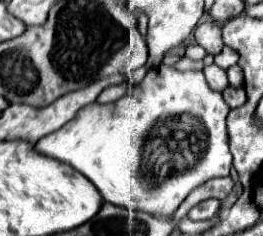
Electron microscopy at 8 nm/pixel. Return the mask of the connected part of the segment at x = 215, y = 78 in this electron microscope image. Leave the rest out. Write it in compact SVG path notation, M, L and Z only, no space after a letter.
M208 65L208 67L204 67L204 75L206 75L208 85L214 91L224 91L228 87L228 75L226 75L226 69L222 69L222 67Z

